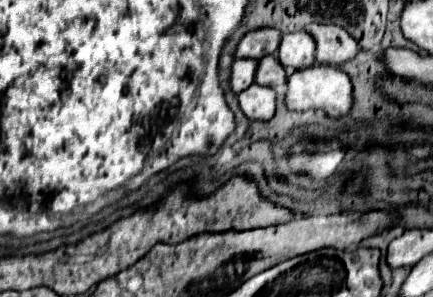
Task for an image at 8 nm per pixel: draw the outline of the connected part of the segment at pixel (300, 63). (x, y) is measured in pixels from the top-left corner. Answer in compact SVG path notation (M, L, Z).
M309 32L285 34L279 46L279 60L287 70L303 70L315 64L315 40Z

